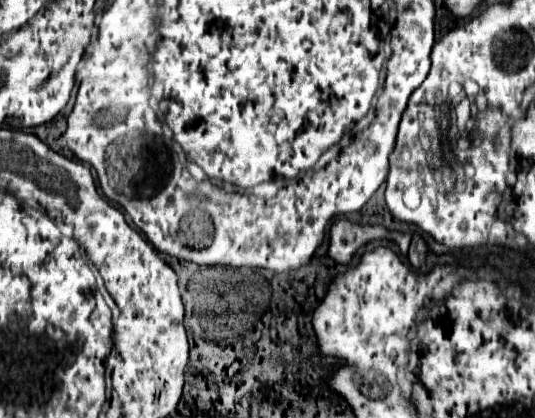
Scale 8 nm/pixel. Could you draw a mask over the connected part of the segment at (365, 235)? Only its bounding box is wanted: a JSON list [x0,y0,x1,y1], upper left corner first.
[328,219,410,263]

